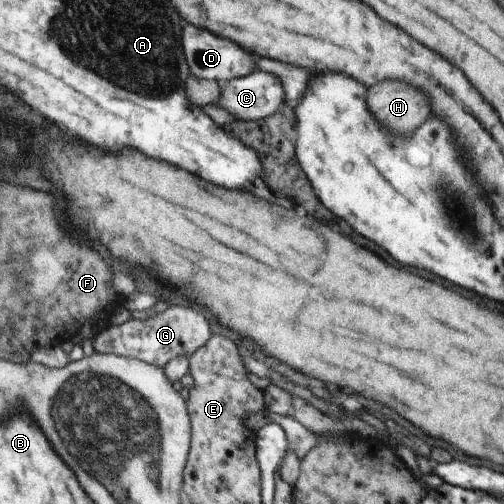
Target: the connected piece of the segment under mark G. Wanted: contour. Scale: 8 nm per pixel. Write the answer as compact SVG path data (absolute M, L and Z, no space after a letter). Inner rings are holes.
M168 305L161 313L155 313L146 320L129 319L120 325L110 325L104 330L99 331L90 338L91 346L95 353L119 355L139 359L148 365L162 367L177 357L191 357L199 348L206 344L211 336L212 322L207 322L205 316L200 311L195 312L185 306Z

